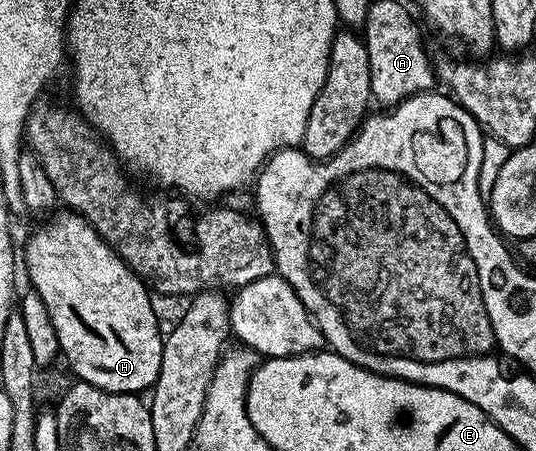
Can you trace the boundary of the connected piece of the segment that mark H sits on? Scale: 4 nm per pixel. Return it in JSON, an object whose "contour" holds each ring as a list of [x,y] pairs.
{"contour":[[[56,212],[47,219],[48,227],[40,230],[37,234],[32,234],[28,238],[28,243],[24,246],[24,258],[22,254],[22,266],[28,269],[28,278],[32,281],[31,289],[38,296],[42,296],[42,304],[46,304],[46,312],[50,312],[50,320],[54,320],[54,332],[58,332],[58,344],[63,361],[68,361],[70,369],[76,373],[75,377],[81,382],[88,382],[96,386],[99,390],[114,392],[115,394],[139,395],[140,390],[151,391],[152,386],[158,380],[158,372],[162,368],[162,348],[164,339],[160,322],[156,319],[156,310],[152,307],[153,295],[143,278],[138,277],[135,272],[124,263],[112,250],[111,244],[93,228],[81,214],[71,212]]]}

